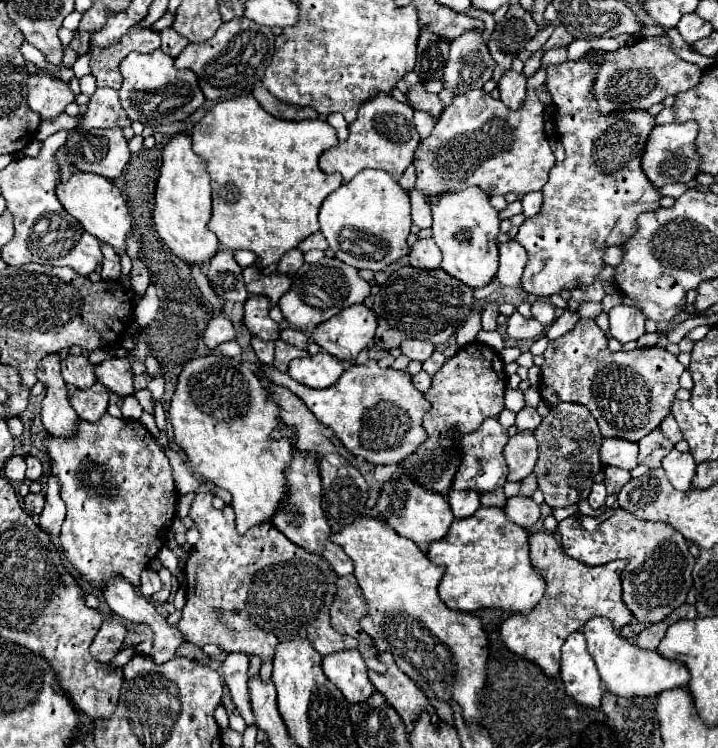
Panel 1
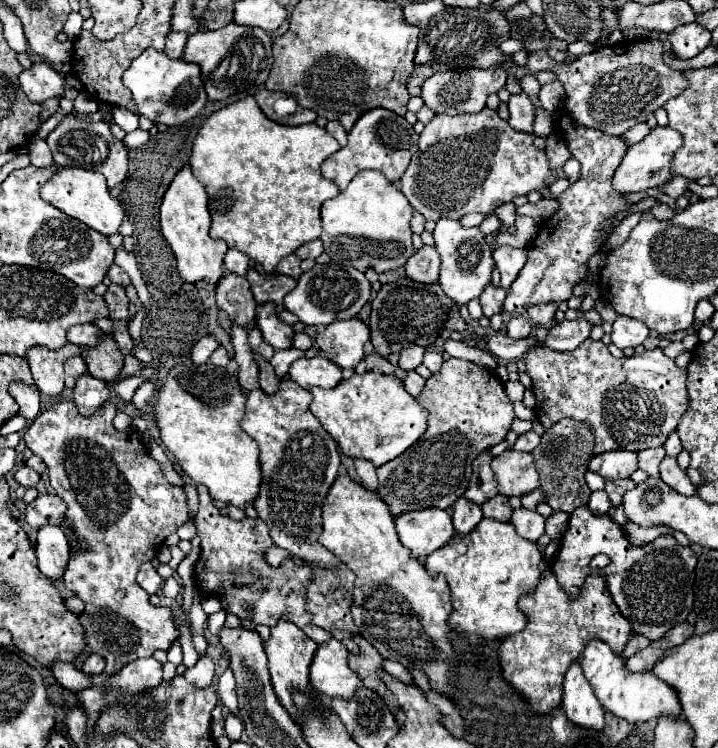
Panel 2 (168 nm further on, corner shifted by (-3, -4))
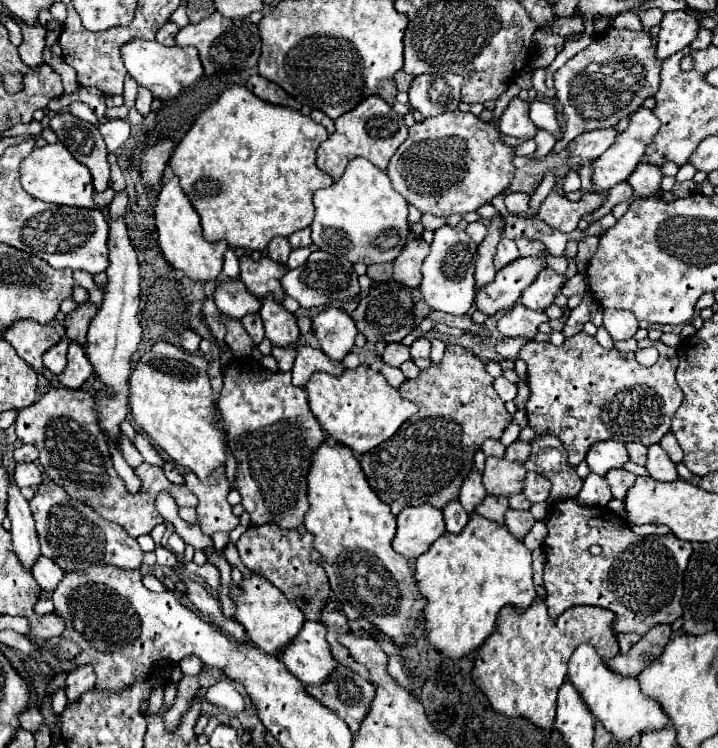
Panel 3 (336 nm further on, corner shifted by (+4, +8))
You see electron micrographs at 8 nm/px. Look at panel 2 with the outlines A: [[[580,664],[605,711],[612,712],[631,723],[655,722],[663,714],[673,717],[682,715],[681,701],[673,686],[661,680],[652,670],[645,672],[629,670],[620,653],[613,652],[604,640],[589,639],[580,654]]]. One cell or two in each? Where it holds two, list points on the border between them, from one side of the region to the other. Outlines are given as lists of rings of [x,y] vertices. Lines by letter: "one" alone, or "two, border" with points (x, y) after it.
A: one

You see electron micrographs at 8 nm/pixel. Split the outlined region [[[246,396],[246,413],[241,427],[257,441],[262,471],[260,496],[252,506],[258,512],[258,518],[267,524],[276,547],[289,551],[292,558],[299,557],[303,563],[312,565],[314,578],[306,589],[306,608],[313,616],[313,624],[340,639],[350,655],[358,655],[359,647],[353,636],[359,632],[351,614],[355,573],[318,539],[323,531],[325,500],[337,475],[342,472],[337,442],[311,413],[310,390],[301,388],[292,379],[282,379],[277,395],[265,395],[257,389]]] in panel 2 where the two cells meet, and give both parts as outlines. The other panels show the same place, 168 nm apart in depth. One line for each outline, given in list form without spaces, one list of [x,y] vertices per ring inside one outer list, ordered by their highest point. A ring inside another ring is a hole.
[[[290,378],[282,379],[280,383],[280,391],[277,392],[277,395],[265,395],[265,393],[261,389],[250,391],[246,393],[246,413],[245,418],[242,421],[241,427],[252,436],[253,440],[257,441],[257,445],[260,448],[260,464],[261,464],[261,471],[262,471],[262,483],[261,483],[261,491],[260,496],[257,496],[256,503],[253,503],[252,506],[258,512],[258,518],[264,520],[265,524],[269,528],[269,532],[271,535],[272,540],[276,547],[281,549],[285,549],[289,551],[292,555],[292,558],[299,557],[303,563],[308,563],[310,565],[318,566],[319,568],[332,568],[336,569],[342,565],[344,565],[343,561],[340,560],[338,556],[335,556],[333,552],[330,552],[323,544],[320,544],[318,535],[321,534],[323,531],[322,527],[322,514],[324,512],[324,503],[327,500],[327,495],[329,495],[329,490],[333,487],[333,482],[337,479],[337,475],[341,474],[341,457],[340,457],[340,449],[335,442],[335,439],[323,428],[321,422],[313,416],[311,413],[310,405],[312,402],[312,394],[310,394],[310,390],[305,388],[301,388],[298,386],[297,382],[294,382]]]
[[[312,565],[312,570],[314,578],[306,589],[306,608],[313,616],[313,624],[327,630],[334,638],[340,639],[341,643],[349,649],[350,655],[358,655],[359,647],[357,643],[354,643],[353,636],[359,634],[359,632],[351,614],[356,580],[355,573],[347,568],[347,565],[342,565],[336,569],[319,568]]]

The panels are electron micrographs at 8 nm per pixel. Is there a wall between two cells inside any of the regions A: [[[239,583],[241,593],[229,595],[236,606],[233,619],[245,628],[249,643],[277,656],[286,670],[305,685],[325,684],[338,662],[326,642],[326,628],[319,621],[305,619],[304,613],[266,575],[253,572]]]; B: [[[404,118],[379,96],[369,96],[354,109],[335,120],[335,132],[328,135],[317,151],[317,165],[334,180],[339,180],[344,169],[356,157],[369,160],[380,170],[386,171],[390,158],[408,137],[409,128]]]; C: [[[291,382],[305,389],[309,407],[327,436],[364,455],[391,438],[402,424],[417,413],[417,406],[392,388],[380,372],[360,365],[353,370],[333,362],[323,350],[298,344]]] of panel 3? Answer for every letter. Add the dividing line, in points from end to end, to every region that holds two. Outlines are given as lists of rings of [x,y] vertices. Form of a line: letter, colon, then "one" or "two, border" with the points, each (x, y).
A: two, border (305, 619), (302, 622), (301, 628), (277, 655)
B: one
C: two, border (344, 368), (337, 376), (316, 371), (305, 384), (305, 388)

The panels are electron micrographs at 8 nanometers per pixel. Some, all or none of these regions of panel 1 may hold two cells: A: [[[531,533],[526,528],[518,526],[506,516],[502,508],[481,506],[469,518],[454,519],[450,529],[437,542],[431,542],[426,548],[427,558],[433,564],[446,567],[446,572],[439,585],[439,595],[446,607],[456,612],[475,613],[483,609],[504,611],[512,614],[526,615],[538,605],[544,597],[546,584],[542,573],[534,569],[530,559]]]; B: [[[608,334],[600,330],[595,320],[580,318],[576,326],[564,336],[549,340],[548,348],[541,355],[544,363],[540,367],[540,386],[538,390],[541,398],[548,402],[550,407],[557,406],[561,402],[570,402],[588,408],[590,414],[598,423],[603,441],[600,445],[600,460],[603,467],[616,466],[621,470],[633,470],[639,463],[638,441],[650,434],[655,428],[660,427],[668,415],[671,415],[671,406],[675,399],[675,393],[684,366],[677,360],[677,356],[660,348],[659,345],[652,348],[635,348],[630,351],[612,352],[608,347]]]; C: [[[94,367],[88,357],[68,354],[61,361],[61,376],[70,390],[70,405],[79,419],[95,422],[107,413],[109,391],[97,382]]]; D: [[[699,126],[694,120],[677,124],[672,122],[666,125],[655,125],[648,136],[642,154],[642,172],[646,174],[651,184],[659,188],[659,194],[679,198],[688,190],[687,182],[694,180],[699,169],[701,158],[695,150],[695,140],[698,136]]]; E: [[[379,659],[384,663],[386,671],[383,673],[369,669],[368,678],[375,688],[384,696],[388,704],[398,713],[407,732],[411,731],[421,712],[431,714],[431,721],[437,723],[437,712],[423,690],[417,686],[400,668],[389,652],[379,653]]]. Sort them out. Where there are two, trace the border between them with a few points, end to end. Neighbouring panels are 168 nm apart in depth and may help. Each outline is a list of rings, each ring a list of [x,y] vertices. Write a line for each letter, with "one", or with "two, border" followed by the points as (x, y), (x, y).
A: one
B: two, border (603, 439), (605, 437), (619, 437), (636, 443)
C: two, border (96, 380), (91, 386), (72, 389)
D: two, border (685, 184), (675, 181), (673, 183), (665, 183), (659, 188)
E: one

